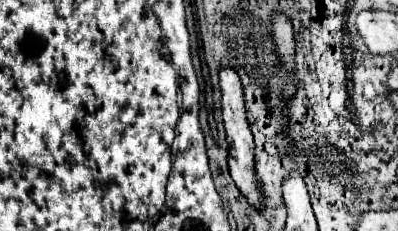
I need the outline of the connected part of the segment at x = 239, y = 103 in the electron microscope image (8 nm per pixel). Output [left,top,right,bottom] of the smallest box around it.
[220,65,262,207]

